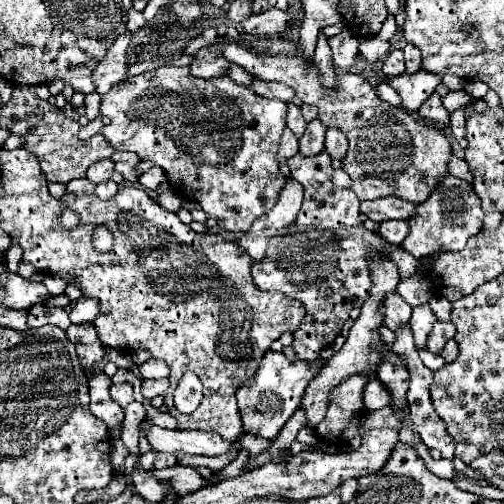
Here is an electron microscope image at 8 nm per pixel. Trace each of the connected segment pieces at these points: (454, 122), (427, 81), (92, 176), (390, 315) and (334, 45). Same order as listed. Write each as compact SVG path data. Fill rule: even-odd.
M459 107L459 109L455 109L453 113L451 113L451 131L453 131L453 135L455 135L455 139L463 139L465 137L465 119L467 119L467 115L465 115L465 109L463 107Z
M419 69L415 73L401 73L397 77L391 77L389 79L389 85L401 95L401 105L407 109L407 111L417 111L423 101L435 91L435 87L441 83L441 75L437 73L431 73L431 71L425 71L425 69Z
M101 159L87 169L87 179L93 183L109 181L113 175L113 159Z
M399 293L387 295L387 299L383 303L385 327L389 327L391 331L399 331L401 327L409 327L411 311L413 311L413 307Z
M343 29L337 37L329 37L329 47L333 51L333 63L345 71L355 63L359 55L359 49L357 49L359 39L347 29Z

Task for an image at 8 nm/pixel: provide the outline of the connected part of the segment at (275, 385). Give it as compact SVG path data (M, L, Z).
M267 351L261 357L261 363L251 379L247 379L235 393L243 429L251 435L265 437L265 439L275 439L281 427L287 423L287 419L293 415L293 411L299 407L307 383L315 377L315 373L325 365L325 361L289 361L285 359L283 353Z

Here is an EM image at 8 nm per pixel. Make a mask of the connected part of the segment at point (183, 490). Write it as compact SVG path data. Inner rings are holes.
M175 465L171 469L155 469L155 477L163 483L169 483L173 487L173 491L177 491L179 497L189 495L197 489L203 487L203 477L199 475L197 469L193 467L183 467L183 465Z

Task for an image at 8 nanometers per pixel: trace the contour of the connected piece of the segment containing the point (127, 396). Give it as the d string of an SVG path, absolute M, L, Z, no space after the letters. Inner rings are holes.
M131 383L111 385L111 397L113 397L113 401L117 401L121 407L127 407L127 405L133 401L133 387L131 387Z

